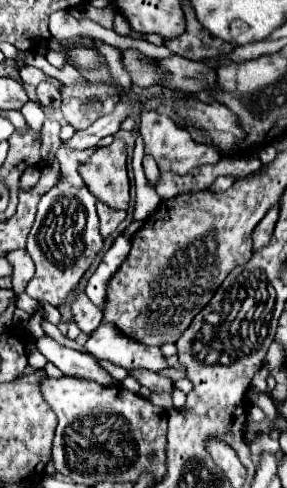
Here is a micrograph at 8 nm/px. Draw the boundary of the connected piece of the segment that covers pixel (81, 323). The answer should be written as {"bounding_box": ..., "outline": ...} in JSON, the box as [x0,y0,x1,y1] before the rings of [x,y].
{"bounding_box":[72,293,102,335],"outline":[[[78,293],[76,301],[72,305],[72,315],[74,315],[74,321],[78,323],[78,327],[88,335],[102,323],[102,311],[84,293]]]}

